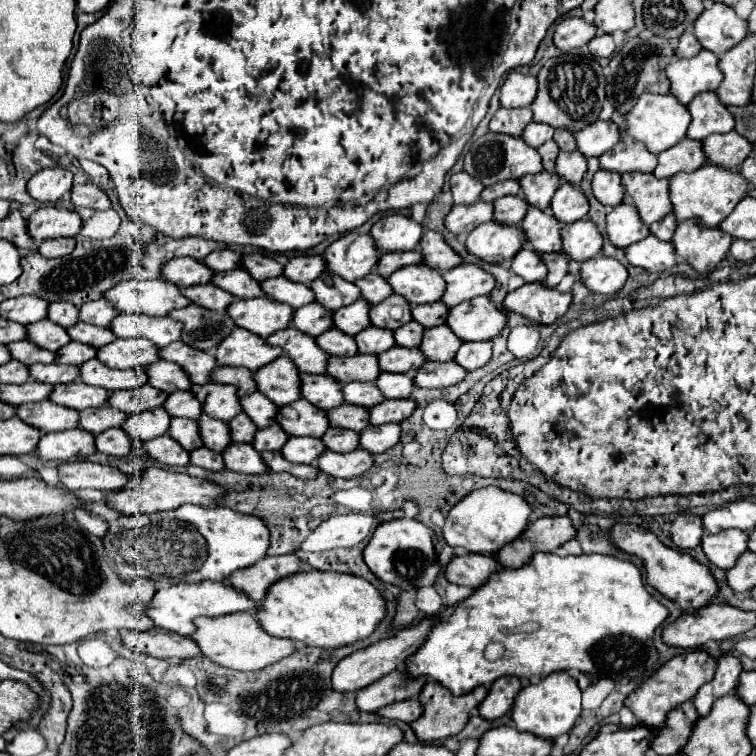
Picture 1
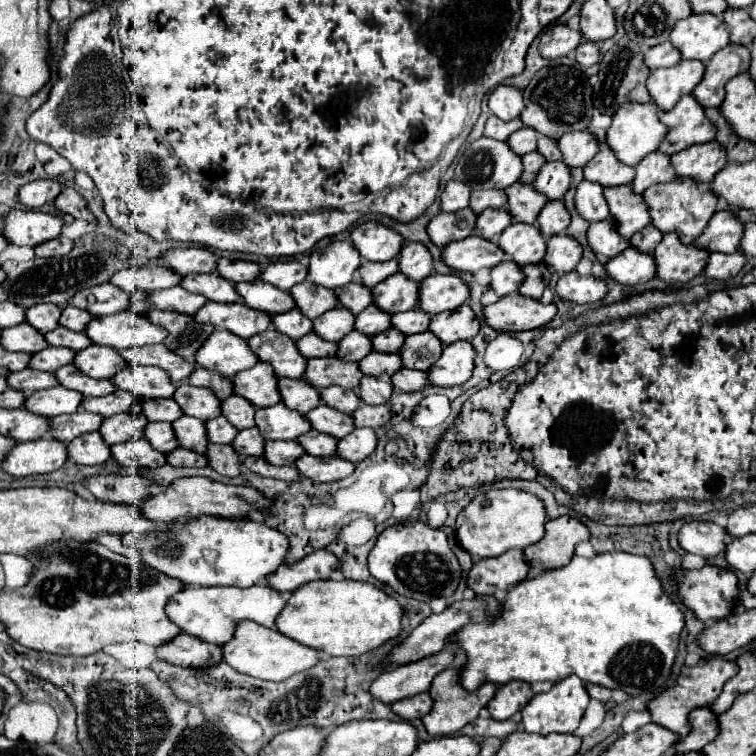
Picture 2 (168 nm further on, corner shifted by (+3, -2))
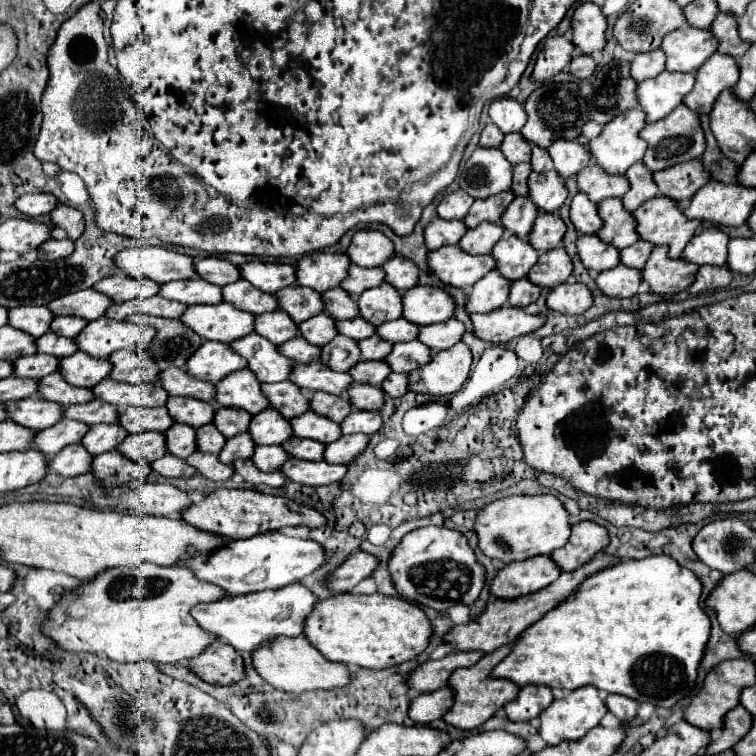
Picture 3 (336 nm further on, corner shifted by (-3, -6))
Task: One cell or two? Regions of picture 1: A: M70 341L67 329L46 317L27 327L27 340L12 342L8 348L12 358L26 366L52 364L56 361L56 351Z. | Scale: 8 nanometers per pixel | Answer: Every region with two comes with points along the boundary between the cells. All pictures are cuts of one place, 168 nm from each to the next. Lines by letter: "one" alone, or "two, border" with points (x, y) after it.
A: two, border (27, 339), (41, 347), (55, 352)

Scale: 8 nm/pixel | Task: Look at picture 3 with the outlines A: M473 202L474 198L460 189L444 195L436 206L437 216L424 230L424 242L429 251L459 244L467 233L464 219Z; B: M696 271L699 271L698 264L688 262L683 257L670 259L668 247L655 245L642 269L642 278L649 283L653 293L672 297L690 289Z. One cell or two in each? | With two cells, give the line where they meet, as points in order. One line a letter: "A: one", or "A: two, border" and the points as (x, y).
A: two, border (436, 216), (444, 219), (463, 220)
B: one

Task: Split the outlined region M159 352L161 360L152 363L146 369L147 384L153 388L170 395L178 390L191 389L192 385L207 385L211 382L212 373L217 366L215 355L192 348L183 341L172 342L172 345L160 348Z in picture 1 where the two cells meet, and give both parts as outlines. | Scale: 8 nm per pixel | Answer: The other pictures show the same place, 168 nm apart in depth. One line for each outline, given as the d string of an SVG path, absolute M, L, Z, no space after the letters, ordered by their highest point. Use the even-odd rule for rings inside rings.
M183 341L172 342L172 345L160 348L159 352L160 359L182 366L193 385L207 385L211 382L217 366L215 355L192 348Z
M161 359L152 363L147 366L146 373L147 384L168 395L178 390L191 389L193 385L184 368L168 360Z

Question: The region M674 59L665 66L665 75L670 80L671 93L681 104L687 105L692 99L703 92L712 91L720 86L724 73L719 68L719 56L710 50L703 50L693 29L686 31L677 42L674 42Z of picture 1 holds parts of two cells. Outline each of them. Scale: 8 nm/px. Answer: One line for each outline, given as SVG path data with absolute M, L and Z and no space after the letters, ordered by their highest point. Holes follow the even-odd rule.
M693 29L686 31L677 42L674 42L674 58L675 59L684 59L692 58L699 54L703 50L698 38L693 33Z
M701 50L692 58L672 59L668 66L665 66L665 75L670 80L671 93L681 104L687 105L692 99L703 92L712 91L720 86L724 73L719 68L719 56L710 50Z

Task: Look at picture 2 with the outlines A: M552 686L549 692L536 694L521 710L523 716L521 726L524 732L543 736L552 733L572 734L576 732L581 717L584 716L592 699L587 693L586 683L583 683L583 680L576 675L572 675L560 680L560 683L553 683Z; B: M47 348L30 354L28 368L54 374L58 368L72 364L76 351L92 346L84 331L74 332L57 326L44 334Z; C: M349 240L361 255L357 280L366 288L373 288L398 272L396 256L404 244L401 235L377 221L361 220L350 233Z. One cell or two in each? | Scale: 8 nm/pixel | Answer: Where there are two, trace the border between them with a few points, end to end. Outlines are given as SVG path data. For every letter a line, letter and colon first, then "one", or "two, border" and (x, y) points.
A: one
B: two, border (48, 347), (62, 346), (75, 351)
C: two, border (395, 259), (378, 261), (362, 261)

